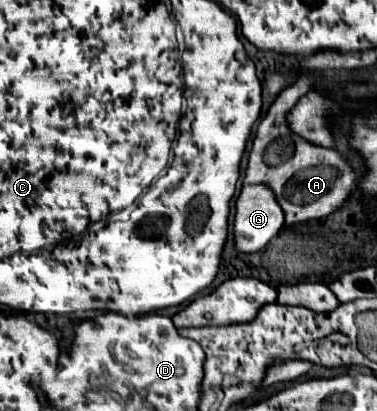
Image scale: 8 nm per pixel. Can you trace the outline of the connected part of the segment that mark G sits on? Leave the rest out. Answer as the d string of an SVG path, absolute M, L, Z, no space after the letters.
M243 185L243 191L237 199L237 213L235 213L235 247L243 253L255 253L263 249L271 237L279 233L279 229L285 225L285 213L281 205L277 205L277 199L273 197L273 189L269 185Z

